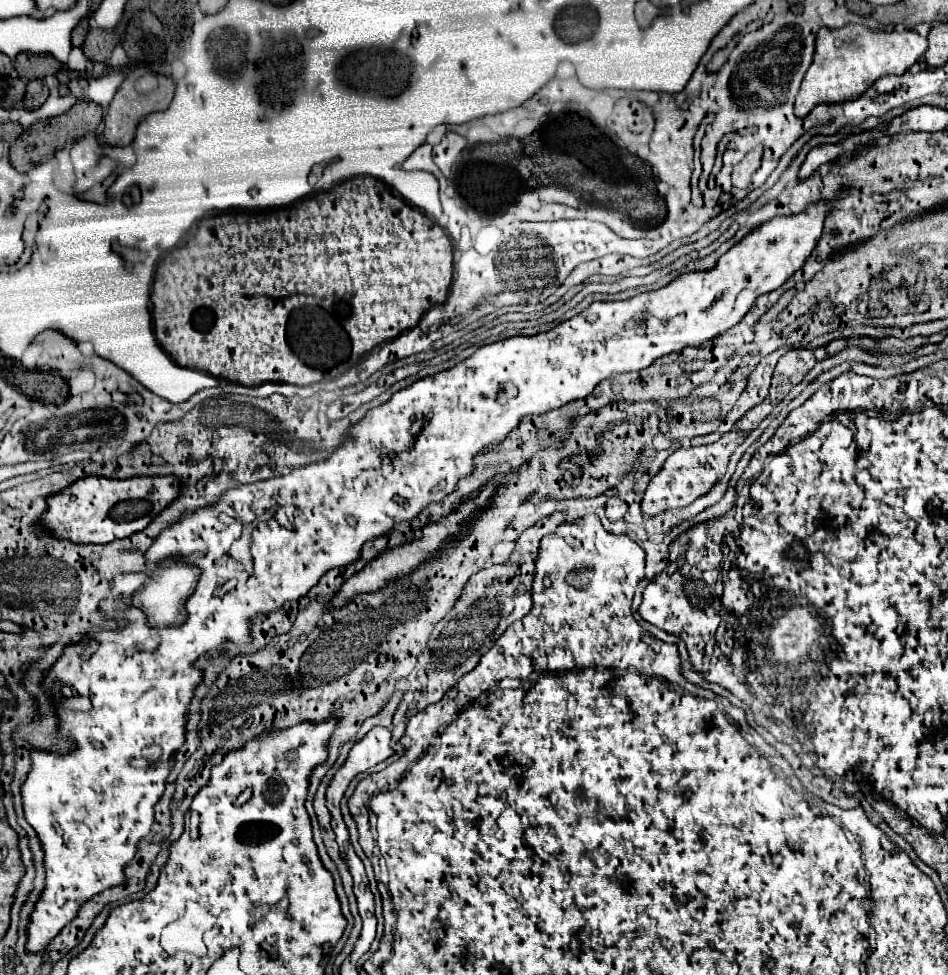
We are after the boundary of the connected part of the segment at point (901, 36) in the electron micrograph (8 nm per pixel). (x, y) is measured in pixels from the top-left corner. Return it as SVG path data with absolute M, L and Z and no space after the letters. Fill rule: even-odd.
M847 23L845 27L839 29L821 29L817 33L817 41L815 41L815 57L813 63L809 67L809 71L805 73L805 79L801 83L797 101L795 101L795 115L797 117L805 117L809 115L809 111L821 103L845 103L845 101L853 101L859 99L879 77L895 73L895 75L903 75L915 61L919 61L925 51L927 51L927 39L921 37L915 31L871 31L865 25L857 25L857 23Z

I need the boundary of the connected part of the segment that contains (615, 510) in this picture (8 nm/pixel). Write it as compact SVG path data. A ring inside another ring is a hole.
M609 497L605 511L607 511L607 517L609 517L611 521L619 521L619 519L623 519L623 515L627 513L627 503L621 501L619 497Z

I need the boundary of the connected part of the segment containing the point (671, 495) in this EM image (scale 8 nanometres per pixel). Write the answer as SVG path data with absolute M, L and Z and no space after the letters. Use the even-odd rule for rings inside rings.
M741 419L739 423L733 425L733 429L729 433L725 433L717 443L713 445L701 445L701 447L681 447L675 453L671 453L663 465L663 469L651 479L641 509L645 515L657 515L661 505L675 505L675 507L687 507L691 505L697 497L705 495L711 491L711 487L725 475L727 465L729 465L729 457L731 453L737 449L737 445L749 435L749 431L753 429L753 425L749 423L749 419Z

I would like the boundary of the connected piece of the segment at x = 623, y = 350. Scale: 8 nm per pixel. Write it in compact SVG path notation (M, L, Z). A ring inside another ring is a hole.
M819 201L809 205L801 215L777 217L763 223L741 243L729 249L719 259L715 269L707 273L681 275L667 287L651 291L661 295L661 311L655 319L639 319L631 299L611 303L597 301L553 331L533 337L509 337L483 345L453 369L419 379L413 385L397 391L381 407L371 409L361 423L351 427L345 443L327 461L293 469L289 475L237 487L237 491L227 493L227 497L223 497L215 509L187 513L183 515L183 521L171 525L171 529L165 529L149 547L145 557L149 561L173 557L203 569L197 589L187 601L187 621L181 627L151 629L145 615L139 609L129 607L129 617L123 619L129 621L125 629L105 631L101 641L71 645L73 685L63 685L63 697L87 697L91 707L79 711L65 709L59 713L59 733L75 741L75 749L71 753L55 755L47 751L31 751L33 767L23 783L23 809L45 851L47 887L41 893L27 927L27 951L43 951L45 945L75 919L85 901L105 889L125 883L123 867L133 859L139 839L151 831L153 807L163 795L165 779L175 763L175 751L185 743L185 711L193 697L193 689L203 677L203 673L193 667L199 655L221 649L225 641L233 641L237 645L251 643L249 625L257 613L277 611L285 601L305 597L329 569L345 567L357 561L359 549L365 541L389 533L395 523L415 519L431 501L441 501L455 489L461 477L471 475L475 455L491 443L505 439L505 435L519 425L523 415L541 415L571 401L585 399L595 385L607 379L611 373L645 369L661 355L669 355L689 345L699 347L701 343L737 325L757 297L781 287L797 269L803 267L805 259L819 241L827 209L829 203ZM431 411L433 419L423 425L421 435L411 437L409 423L413 423L415 417ZM255 519L259 519L259 525L253 531L253 575L249 575L245 567L229 555L229 547L241 537L243 523ZM227 563L229 569L235 571L237 585L219 597L215 595L219 587L207 587L205 575L213 581L213 577L219 577L221 567Z

